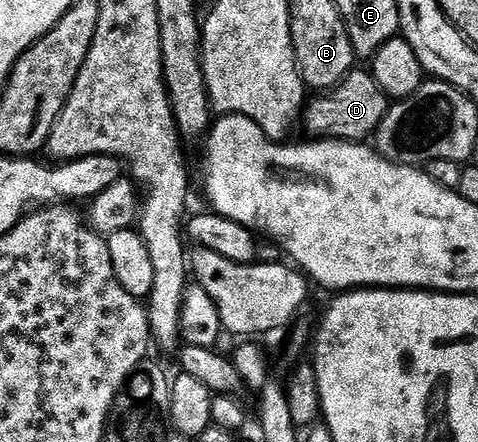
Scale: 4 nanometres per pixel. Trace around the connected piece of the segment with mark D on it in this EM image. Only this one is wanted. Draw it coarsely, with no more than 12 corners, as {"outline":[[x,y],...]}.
{"outline":[[366,69],[306,103],[319,140],[363,142],[389,99]]}

